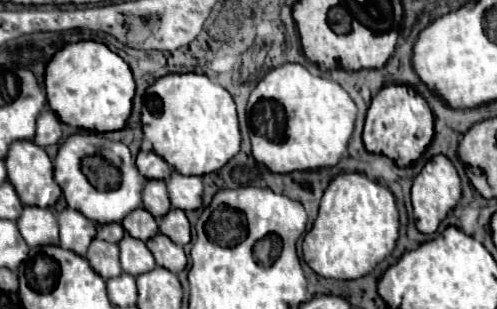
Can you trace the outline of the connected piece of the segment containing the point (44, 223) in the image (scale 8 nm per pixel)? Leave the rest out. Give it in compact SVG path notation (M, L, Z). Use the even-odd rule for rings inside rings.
M27 205L21 213L21 217L17 219L17 225L29 247L59 243L57 219L49 209Z

